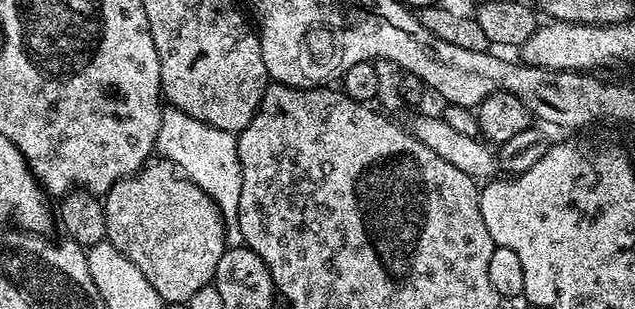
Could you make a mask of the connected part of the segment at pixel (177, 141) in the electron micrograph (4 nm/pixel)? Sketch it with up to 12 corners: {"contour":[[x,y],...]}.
{"contour":[[167,108],[155,149],[177,164],[243,245],[236,135]]}

